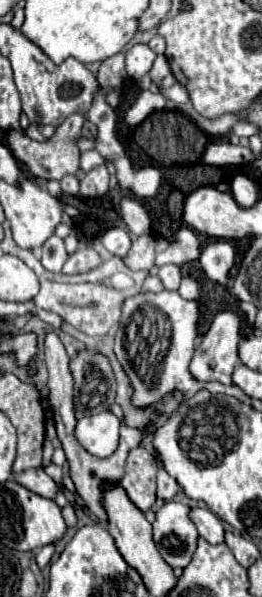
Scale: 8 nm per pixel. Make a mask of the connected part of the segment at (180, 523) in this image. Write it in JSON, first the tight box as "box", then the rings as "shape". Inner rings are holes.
{"box":[153,500,197,568],"shape":[[[169,500],[155,514],[153,540],[163,560],[173,568],[187,566],[195,552],[197,528],[191,524],[187,512],[189,506]]]}

